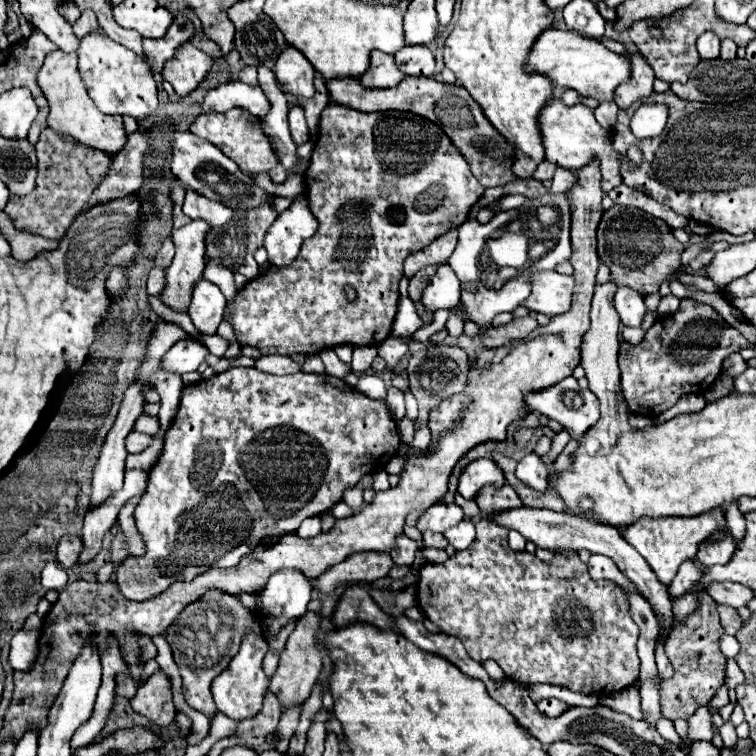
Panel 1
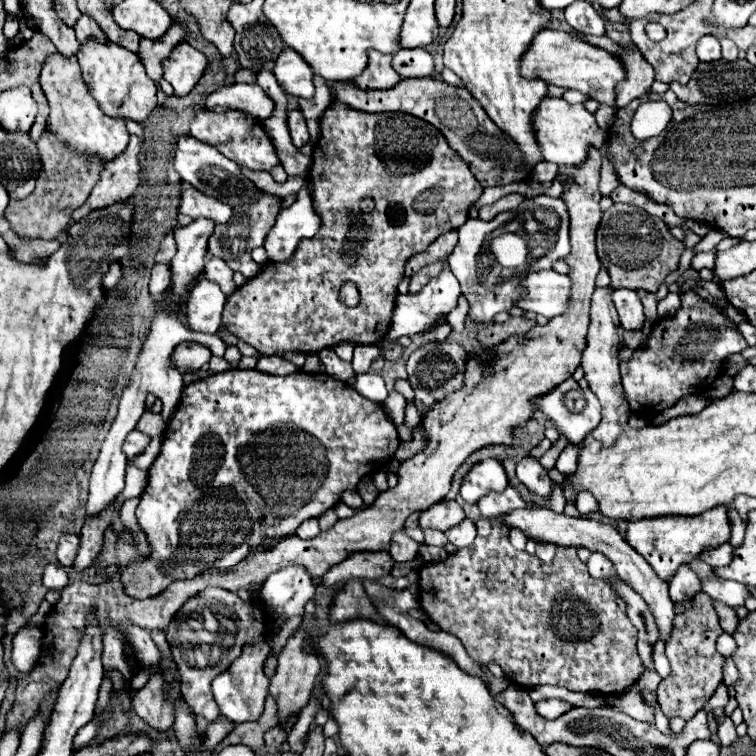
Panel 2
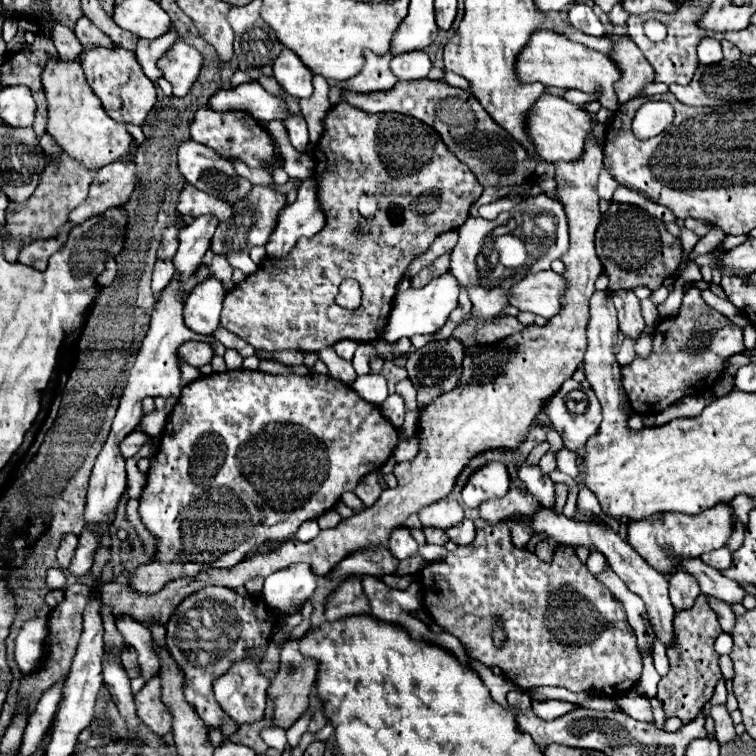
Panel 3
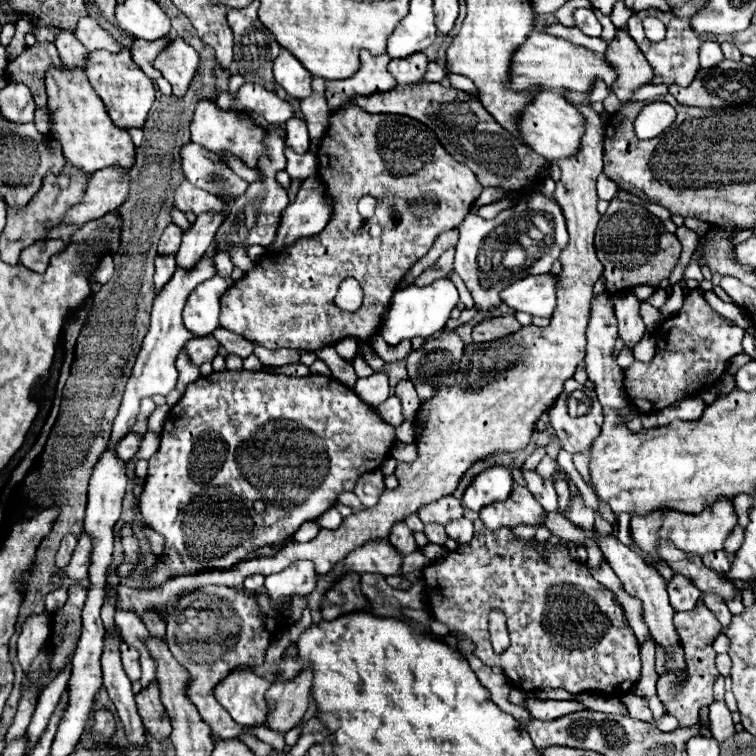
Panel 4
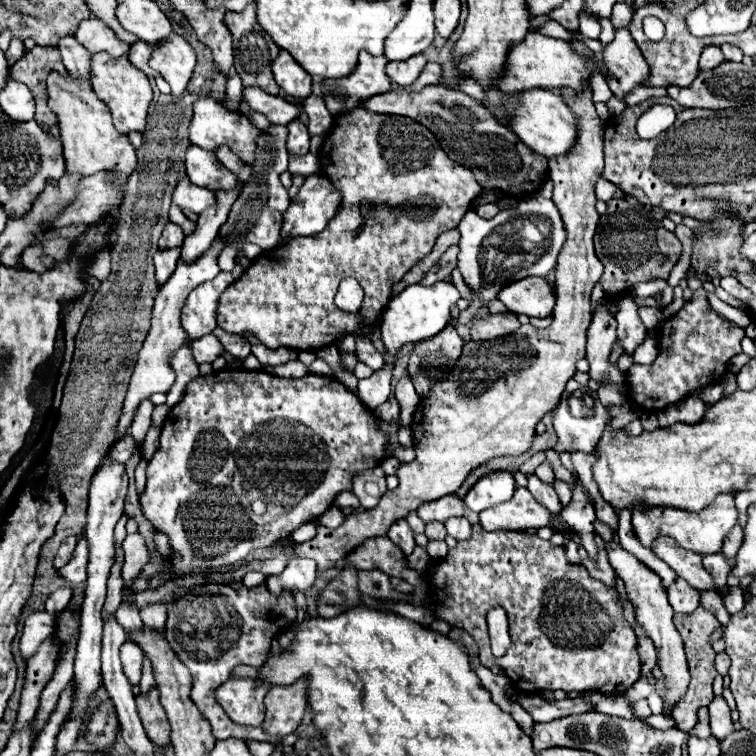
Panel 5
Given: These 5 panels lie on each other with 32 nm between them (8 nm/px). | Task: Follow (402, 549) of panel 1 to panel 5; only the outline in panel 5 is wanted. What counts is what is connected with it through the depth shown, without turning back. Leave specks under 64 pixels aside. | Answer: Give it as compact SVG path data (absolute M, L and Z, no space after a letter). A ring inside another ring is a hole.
M406 518L396 520L396 522L390 526L390 530L388 530L386 536L388 536L394 544L398 544L406 556L408 556L408 554L414 550L414 546L416 546L416 544L414 544L414 532L410 530Z

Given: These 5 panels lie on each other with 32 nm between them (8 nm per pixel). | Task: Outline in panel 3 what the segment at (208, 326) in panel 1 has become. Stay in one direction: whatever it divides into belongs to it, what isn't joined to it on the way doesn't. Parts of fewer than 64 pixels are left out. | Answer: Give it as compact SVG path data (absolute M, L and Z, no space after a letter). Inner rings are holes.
M218 278L200 282L188 296L184 306L184 322L196 334L214 334L220 326L220 310L224 300L224 284Z

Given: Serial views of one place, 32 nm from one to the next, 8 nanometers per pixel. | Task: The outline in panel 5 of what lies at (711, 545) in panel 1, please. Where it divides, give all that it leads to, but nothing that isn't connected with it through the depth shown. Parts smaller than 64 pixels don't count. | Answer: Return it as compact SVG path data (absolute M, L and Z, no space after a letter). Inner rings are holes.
M720 552L718 554L706 554L704 556L704 568L708 572L712 572L712 580L716 584L716 590L722 594L726 588L726 576L728 576L726 558Z

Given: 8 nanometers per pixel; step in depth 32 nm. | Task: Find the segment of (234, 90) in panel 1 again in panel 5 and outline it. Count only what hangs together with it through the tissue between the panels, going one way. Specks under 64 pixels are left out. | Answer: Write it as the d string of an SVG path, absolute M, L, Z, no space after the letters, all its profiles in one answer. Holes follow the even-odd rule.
M244 88L242 100L246 100L250 104L250 108L266 114L266 118L272 124L288 124L288 122L300 118L300 114L302 114L300 106L296 106L280 96L260 92L260 88Z

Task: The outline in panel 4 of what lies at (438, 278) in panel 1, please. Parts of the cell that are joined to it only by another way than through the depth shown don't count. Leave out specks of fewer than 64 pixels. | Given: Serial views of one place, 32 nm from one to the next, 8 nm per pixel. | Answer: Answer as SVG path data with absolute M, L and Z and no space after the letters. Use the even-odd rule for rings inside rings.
M450 278L436 280L434 284L430 284L426 288L416 288L414 284L406 286L402 292L398 290L392 296L392 304L388 306L388 314L382 320L380 334L386 340L386 344L390 344L390 346L398 346L402 340L430 338L446 326L456 302L458 302L458 290Z

